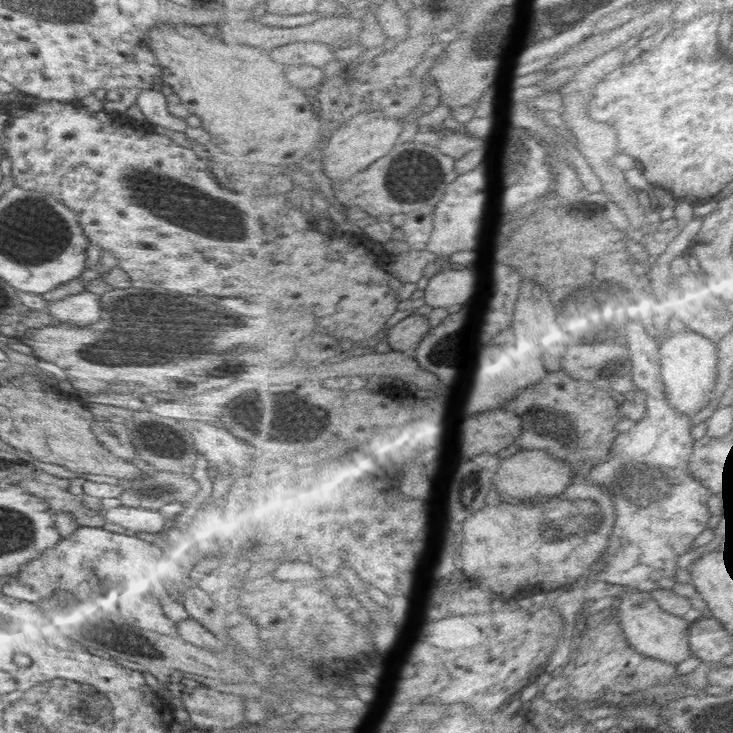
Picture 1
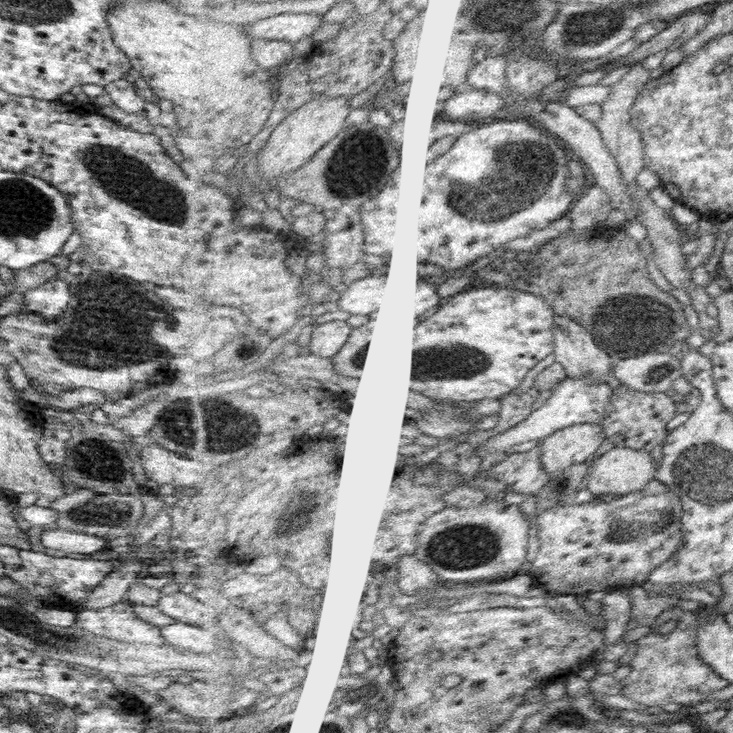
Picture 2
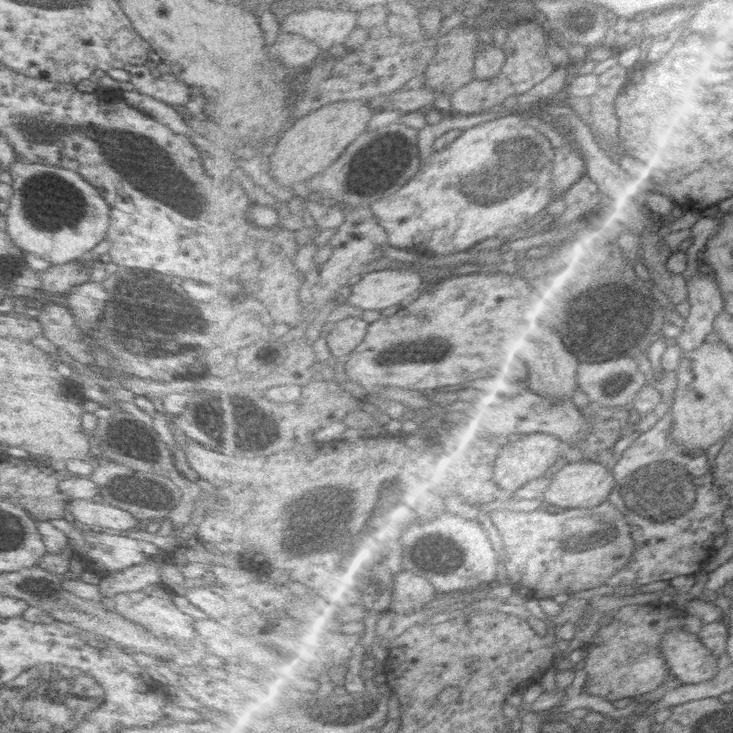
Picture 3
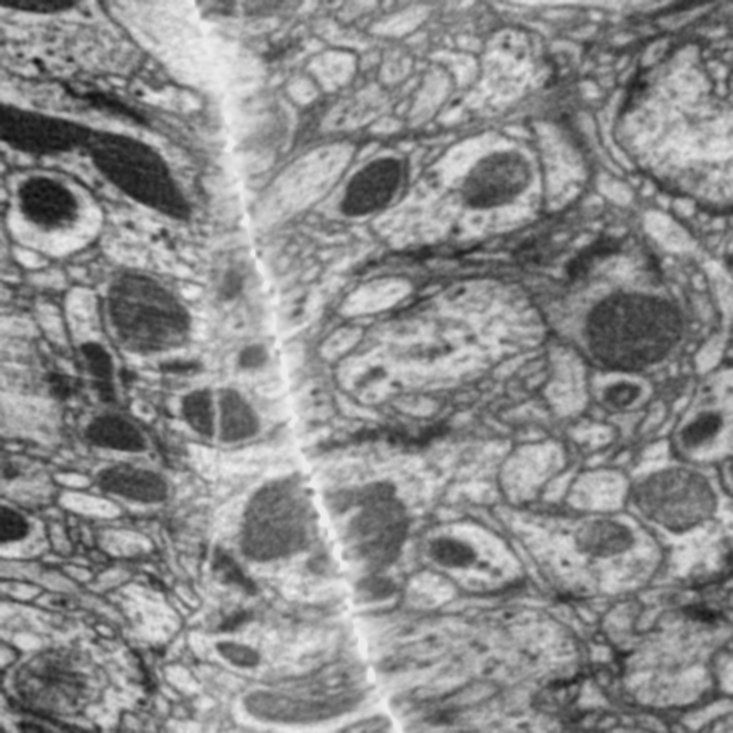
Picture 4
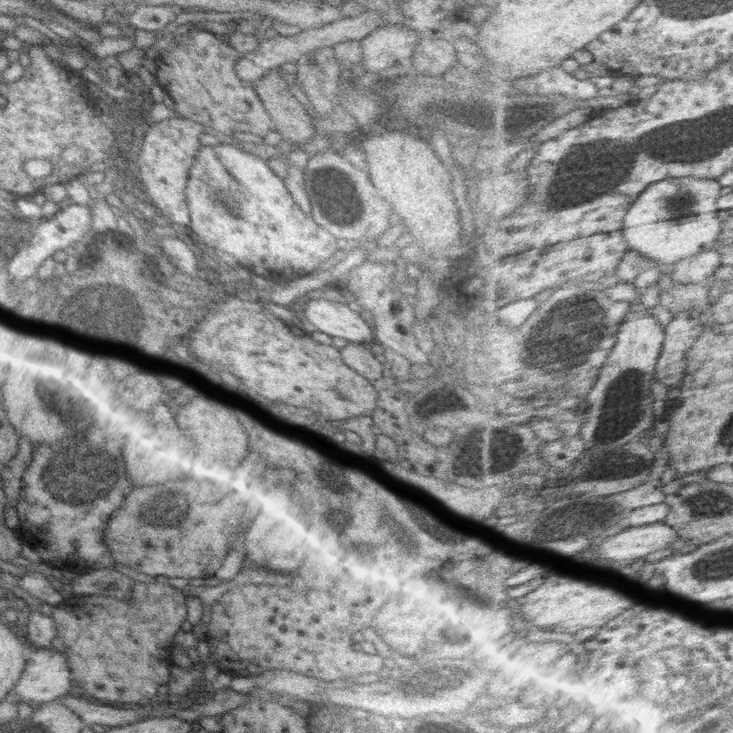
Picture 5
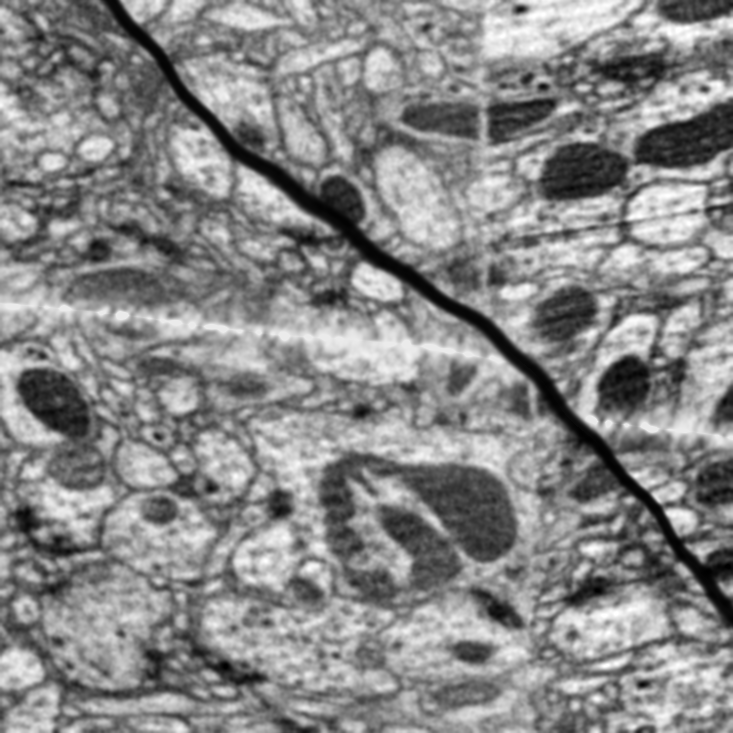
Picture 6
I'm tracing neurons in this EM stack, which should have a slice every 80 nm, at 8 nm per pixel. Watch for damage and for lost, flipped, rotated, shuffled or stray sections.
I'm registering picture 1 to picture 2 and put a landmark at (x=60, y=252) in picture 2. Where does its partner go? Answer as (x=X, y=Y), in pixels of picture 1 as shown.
(x=80, y=272)

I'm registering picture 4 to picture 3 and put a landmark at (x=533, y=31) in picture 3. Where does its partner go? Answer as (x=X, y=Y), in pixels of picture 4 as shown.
(x=517, y=42)

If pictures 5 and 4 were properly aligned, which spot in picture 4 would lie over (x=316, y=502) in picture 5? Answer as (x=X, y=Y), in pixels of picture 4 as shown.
(x=424, y=541)

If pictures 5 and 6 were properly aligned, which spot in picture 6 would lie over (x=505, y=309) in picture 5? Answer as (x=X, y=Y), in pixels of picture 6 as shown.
(x=498, y=293)

